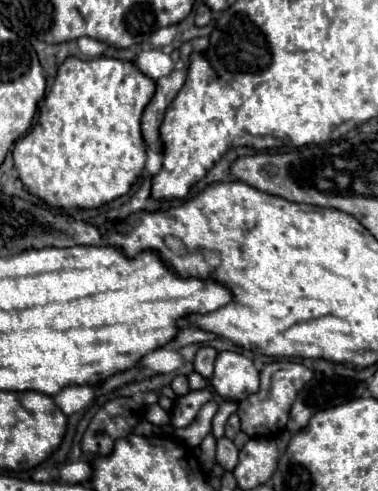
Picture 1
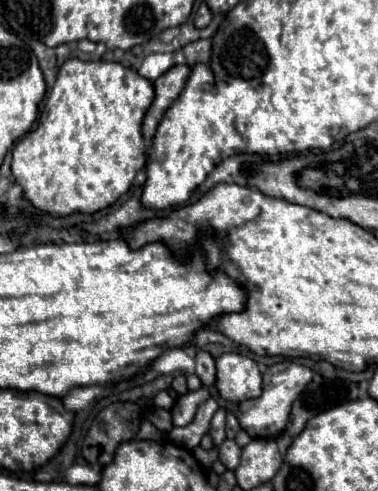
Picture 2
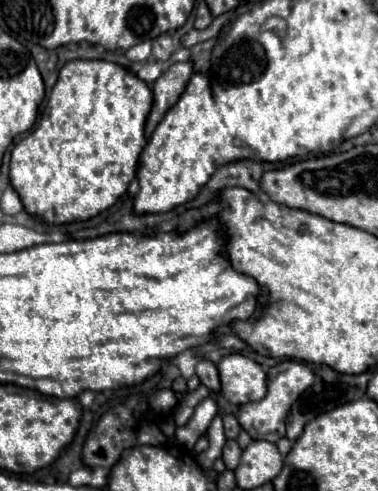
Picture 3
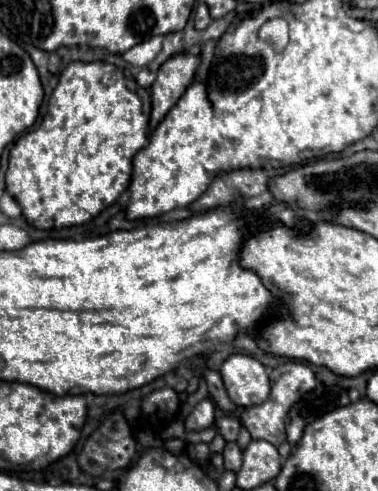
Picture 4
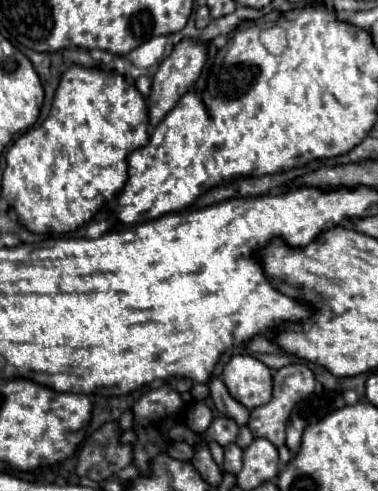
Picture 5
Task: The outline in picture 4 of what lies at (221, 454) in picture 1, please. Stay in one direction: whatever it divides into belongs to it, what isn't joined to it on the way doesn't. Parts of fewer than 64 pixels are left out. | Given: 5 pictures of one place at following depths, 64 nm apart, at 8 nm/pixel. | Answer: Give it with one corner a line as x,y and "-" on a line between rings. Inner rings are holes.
236,442
226,444
222,456
224,456
224,466
226,466
226,470
232,470
232,472
238,472
238,470
240,470
240,464
242,464
242,450
238,448

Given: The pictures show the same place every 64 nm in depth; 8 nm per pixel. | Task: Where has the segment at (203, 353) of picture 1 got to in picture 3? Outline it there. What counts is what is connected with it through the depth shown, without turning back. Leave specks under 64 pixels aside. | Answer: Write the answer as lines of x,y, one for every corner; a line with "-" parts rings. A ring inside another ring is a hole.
200,358
198,364
196,364
196,374
200,378
200,382
210,388
210,390
220,390
220,380
218,380
218,370
216,370
216,364
206,360
206,358

